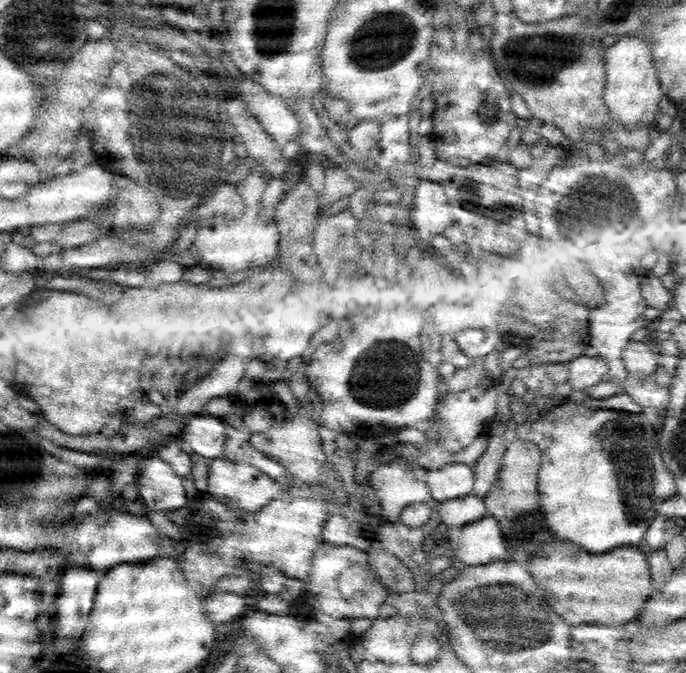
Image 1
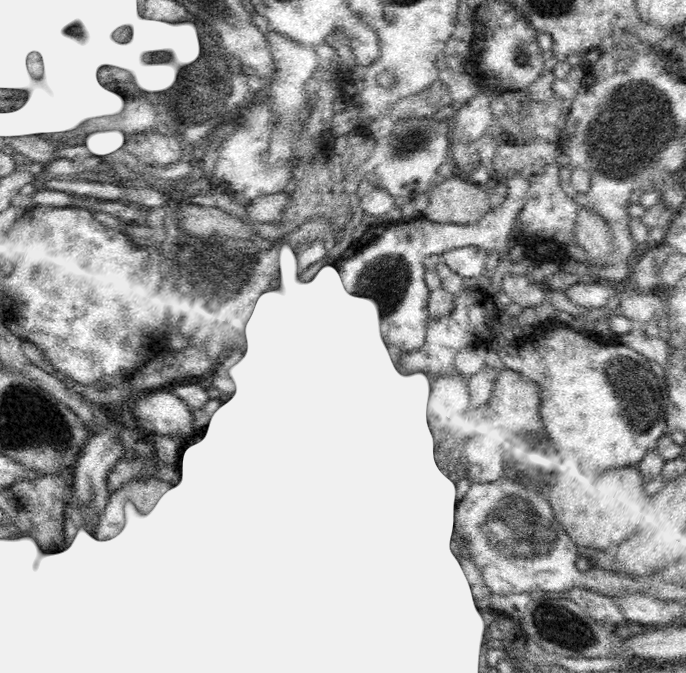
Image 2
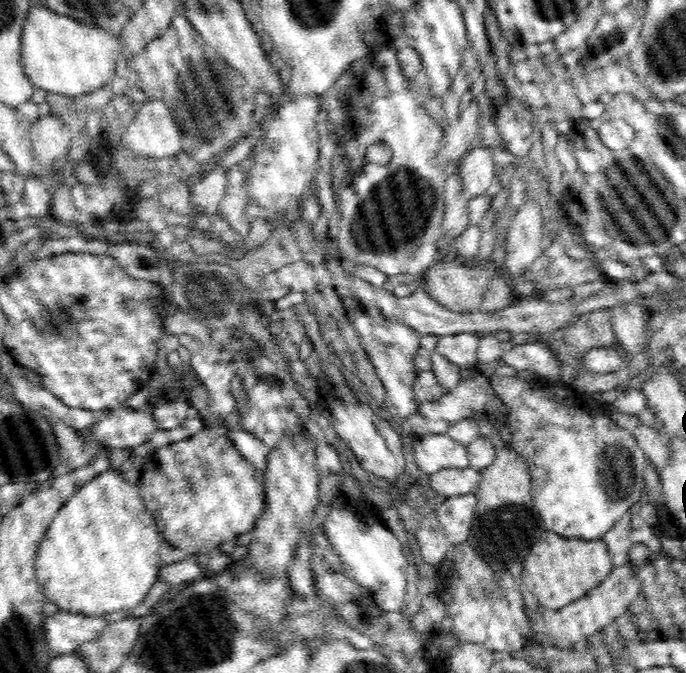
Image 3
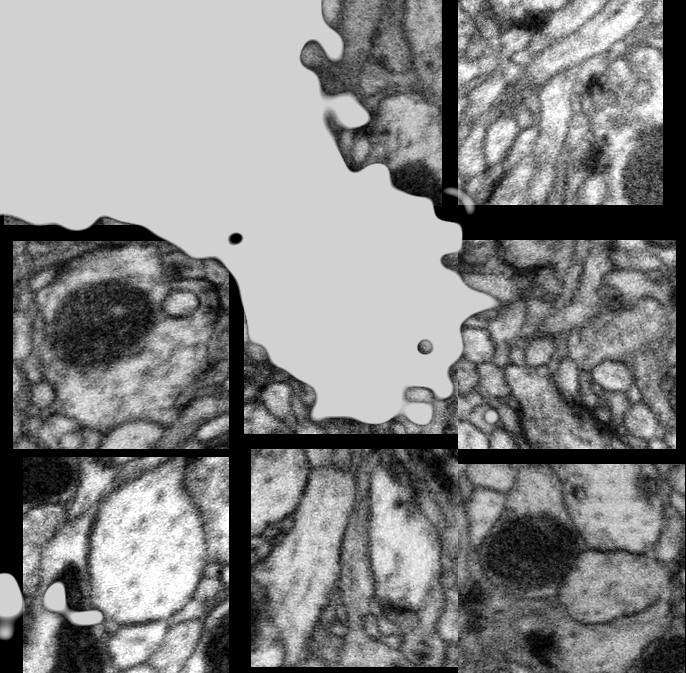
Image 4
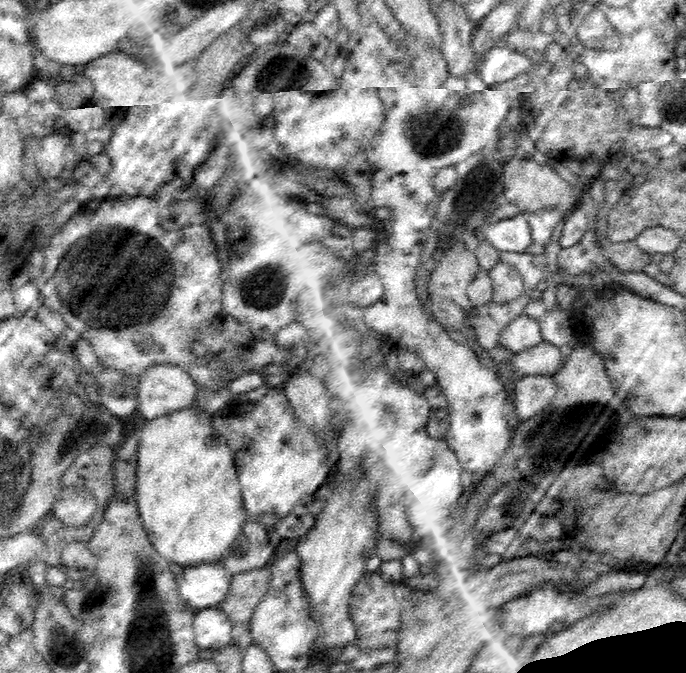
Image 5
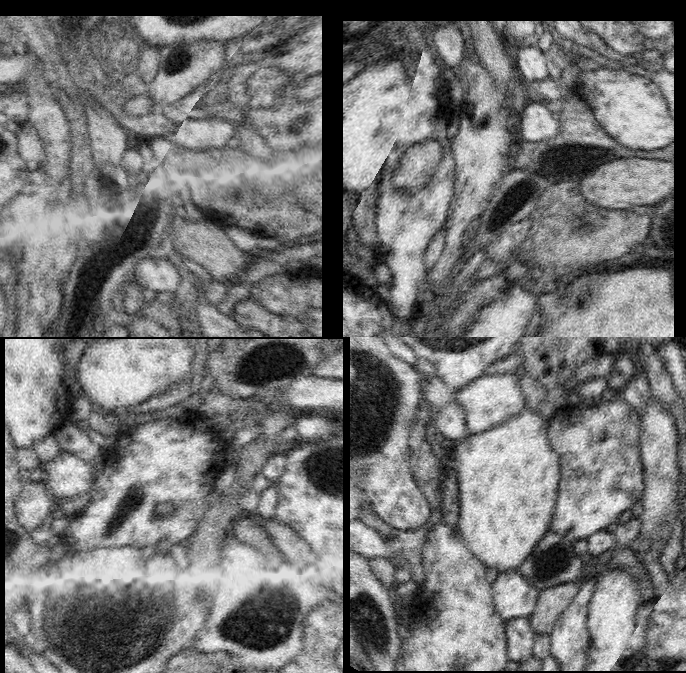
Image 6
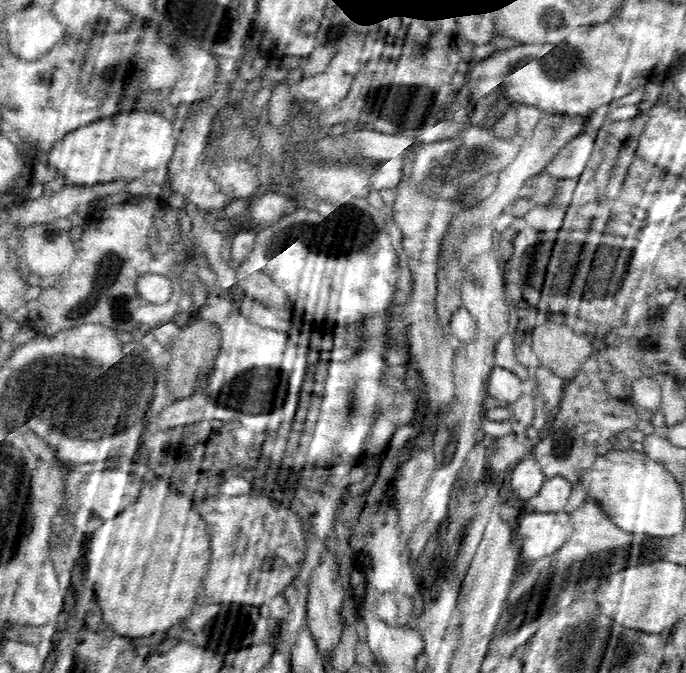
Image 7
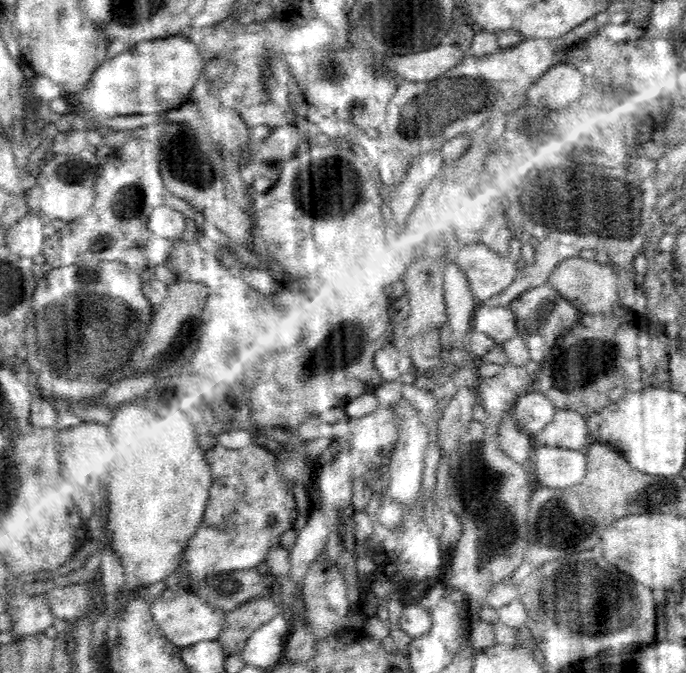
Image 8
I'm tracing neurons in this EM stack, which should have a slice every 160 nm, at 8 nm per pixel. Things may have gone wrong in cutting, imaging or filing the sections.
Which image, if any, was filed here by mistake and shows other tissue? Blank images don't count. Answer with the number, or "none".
none

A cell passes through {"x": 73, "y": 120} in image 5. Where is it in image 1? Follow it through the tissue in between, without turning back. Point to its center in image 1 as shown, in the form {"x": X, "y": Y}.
{"x": 8, "y": 179}

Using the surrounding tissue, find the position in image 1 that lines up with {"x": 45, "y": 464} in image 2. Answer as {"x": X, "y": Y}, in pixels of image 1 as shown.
{"x": 36, "y": 529}

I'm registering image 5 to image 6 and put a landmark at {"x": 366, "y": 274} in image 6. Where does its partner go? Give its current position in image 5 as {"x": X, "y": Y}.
{"x": 400, "y": 562}

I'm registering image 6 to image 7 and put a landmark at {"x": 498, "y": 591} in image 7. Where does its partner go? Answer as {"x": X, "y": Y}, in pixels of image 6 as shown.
{"x": 511, "y": 159}

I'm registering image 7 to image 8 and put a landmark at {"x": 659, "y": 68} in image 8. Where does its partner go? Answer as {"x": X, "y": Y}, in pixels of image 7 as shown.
{"x": 676, "y": 138}

